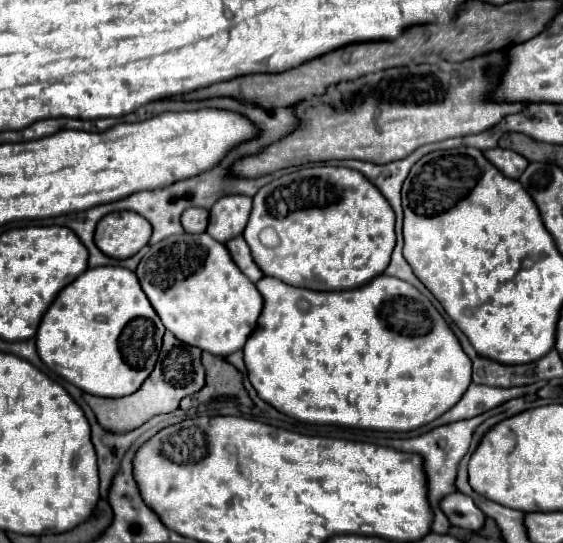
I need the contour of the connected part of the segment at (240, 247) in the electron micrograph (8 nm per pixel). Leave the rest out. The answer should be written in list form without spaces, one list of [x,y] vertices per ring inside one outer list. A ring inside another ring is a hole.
[[[241,235],[235,237],[235,239],[231,239],[231,241],[227,241],[225,247],[229,249],[235,265],[237,265],[253,283],[257,283],[257,281],[263,277],[261,269],[259,269],[259,267],[255,265],[255,261],[251,259],[251,251],[249,251],[247,241],[245,241]]]

